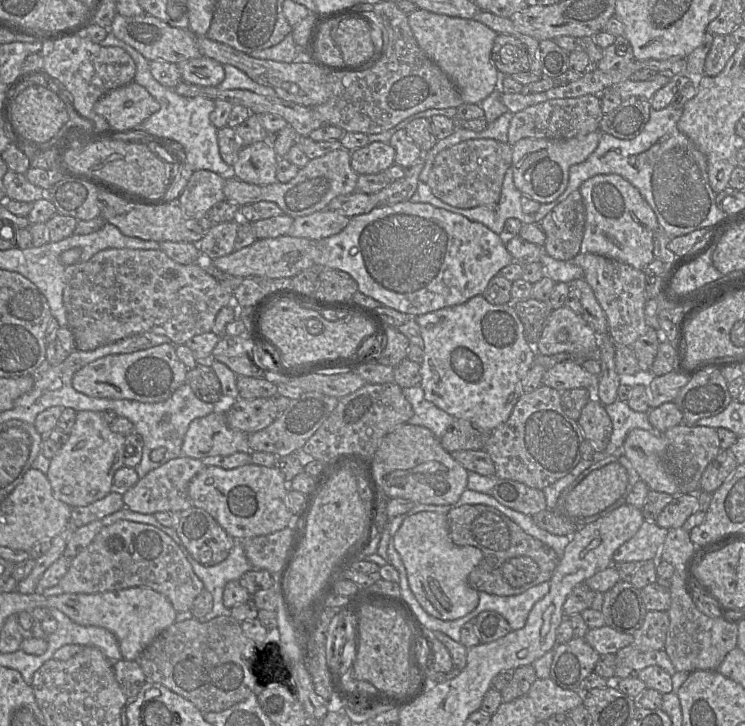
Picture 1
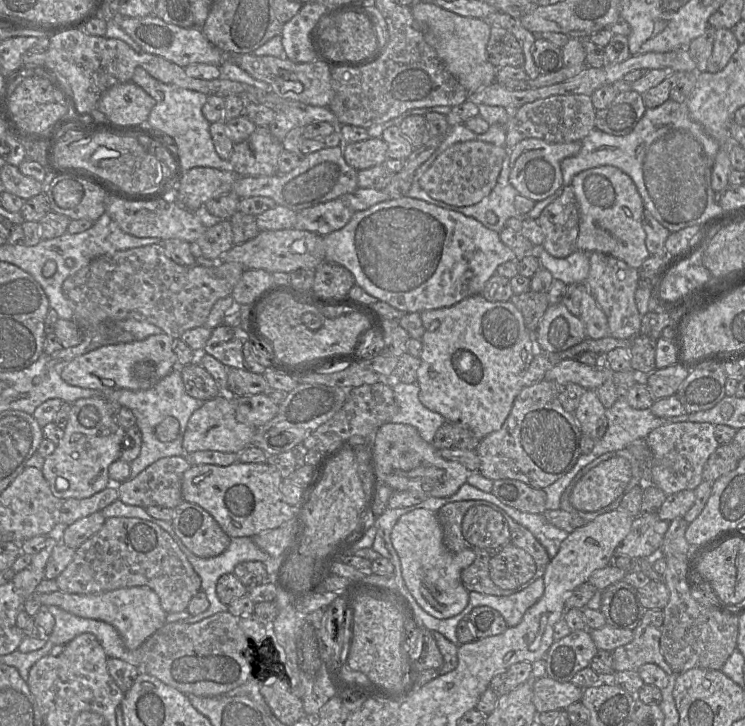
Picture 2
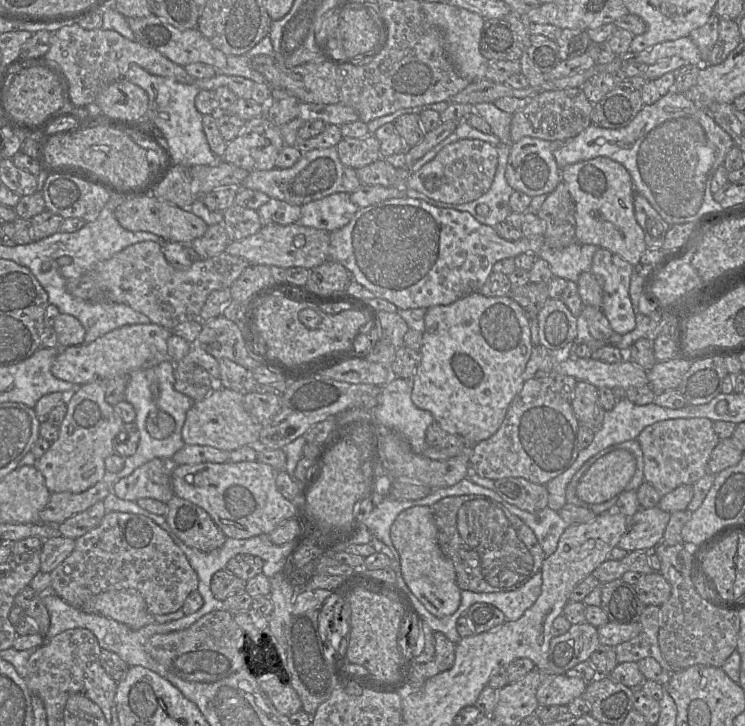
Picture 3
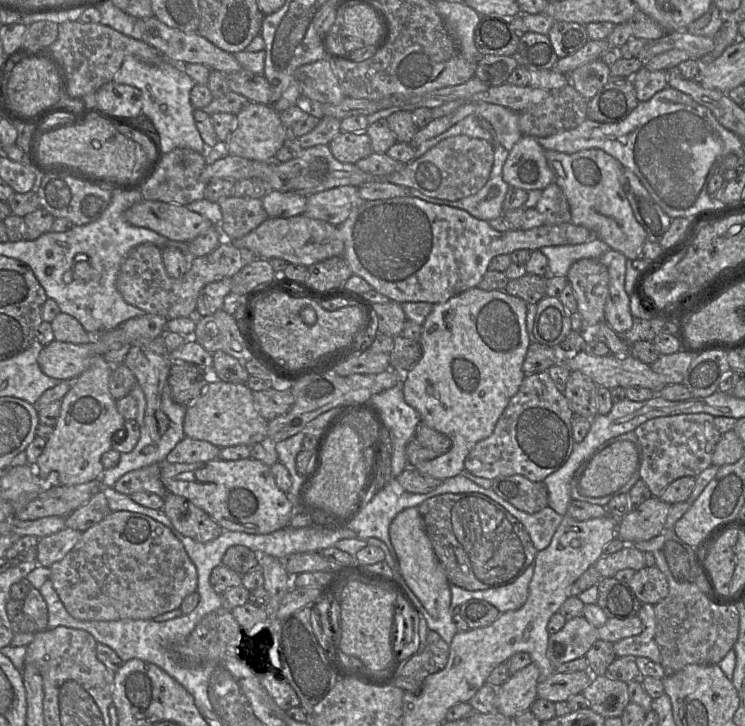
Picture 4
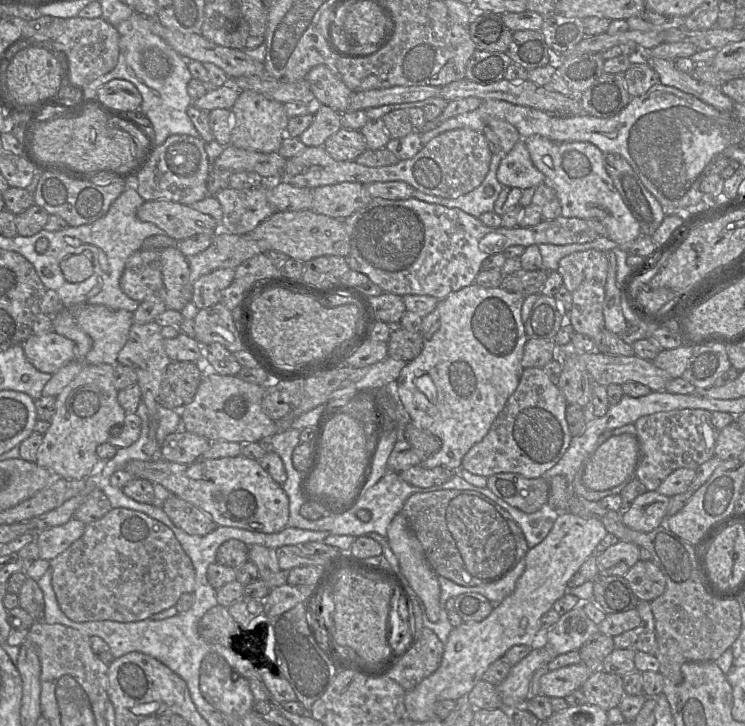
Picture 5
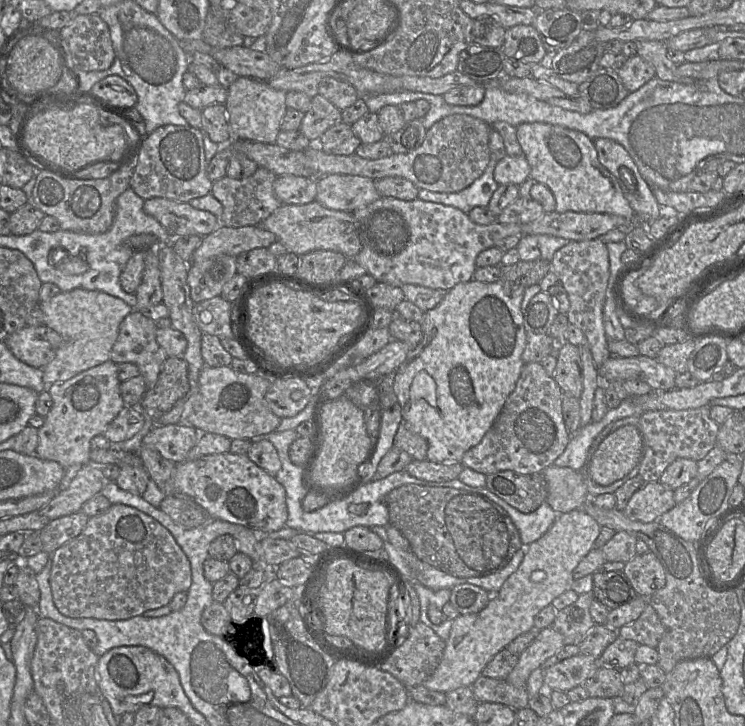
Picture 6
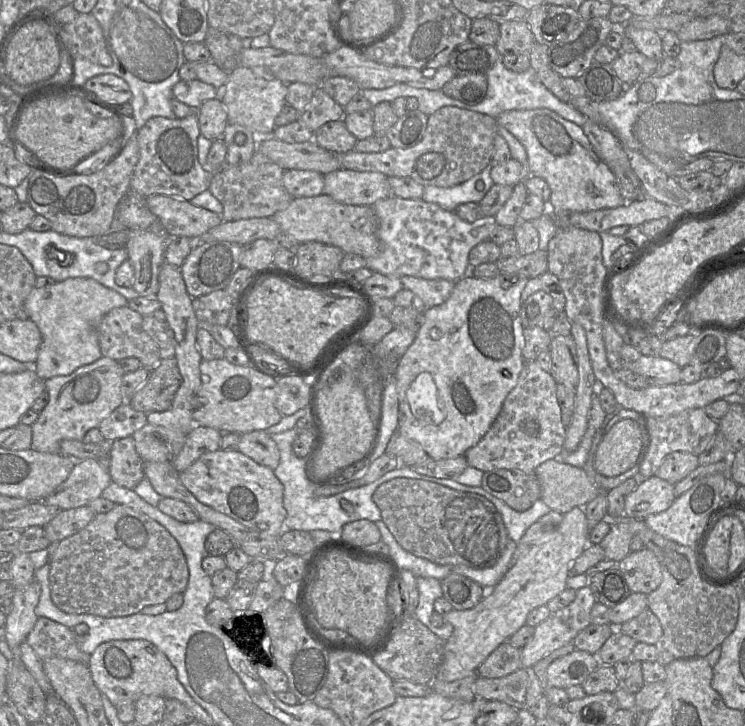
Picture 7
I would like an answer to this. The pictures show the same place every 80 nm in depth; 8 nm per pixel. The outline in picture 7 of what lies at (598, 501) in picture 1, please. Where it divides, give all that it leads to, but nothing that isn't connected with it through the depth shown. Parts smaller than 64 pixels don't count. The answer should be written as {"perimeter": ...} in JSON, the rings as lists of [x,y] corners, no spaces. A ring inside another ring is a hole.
{"perimeter":[[[630,418],[619,420],[611,426],[599,443],[594,458],[594,468],[603,476],[618,476],[633,468],[640,456],[643,456],[644,459],[647,447],[648,429],[645,438],[640,425],[635,420]]]}

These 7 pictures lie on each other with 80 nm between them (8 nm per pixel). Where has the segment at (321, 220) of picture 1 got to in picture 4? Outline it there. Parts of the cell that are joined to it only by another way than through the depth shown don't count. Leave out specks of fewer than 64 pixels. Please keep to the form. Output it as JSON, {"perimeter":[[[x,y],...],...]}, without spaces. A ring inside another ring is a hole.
{"perimeter":[[[335,187],[308,196],[304,214],[339,227],[363,202],[359,187]]]}

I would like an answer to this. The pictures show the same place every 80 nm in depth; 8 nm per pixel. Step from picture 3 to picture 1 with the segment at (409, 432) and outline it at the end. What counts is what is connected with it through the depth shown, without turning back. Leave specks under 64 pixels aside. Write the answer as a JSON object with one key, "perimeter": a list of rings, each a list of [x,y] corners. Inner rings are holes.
{"perimeter":[[[421,386],[404,388],[402,392],[413,409],[413,416],[408,424],[423,426],[440,440],[455,418],[427,401]]]}

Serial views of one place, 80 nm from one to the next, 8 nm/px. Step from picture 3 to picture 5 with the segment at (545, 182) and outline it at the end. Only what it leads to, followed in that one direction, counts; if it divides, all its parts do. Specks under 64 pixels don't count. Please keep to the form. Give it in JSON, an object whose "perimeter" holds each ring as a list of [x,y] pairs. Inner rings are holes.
{"perimeter":[[[524,139],[518,141],[501,161],[497,179],[503,186],[521,190],[544,183],[545,176],[533,164]]]}

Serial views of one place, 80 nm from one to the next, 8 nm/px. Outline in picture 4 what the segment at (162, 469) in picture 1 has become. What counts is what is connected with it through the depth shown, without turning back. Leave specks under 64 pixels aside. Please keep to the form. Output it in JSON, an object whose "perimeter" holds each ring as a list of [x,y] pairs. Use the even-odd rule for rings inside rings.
{"perimeter":[[[154,463],[124,474],[114,484],[114,489],[130,496],[135,492],[150,492],[165,498],[167,489],[161,481],[161,463]]]}

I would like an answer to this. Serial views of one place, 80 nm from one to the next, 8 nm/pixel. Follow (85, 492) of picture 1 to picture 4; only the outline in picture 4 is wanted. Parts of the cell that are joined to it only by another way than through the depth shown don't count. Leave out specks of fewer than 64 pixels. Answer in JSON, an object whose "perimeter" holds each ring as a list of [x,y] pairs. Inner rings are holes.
{"perimeter":[[[98,357],[94,360],[94,363],[86,370],[84,371],[78,378],[76,378],[72,386],[70,387],[69,391],[66,393],[66,395],[61,400],[61,412],[58,418],[58,421],[56,425],[54,426],[53,433],[50,435],[50,437],[46,440],[46,446],[42,452],[42,454],[39,456],[37,463],[35,465],[35,469],[39,477],[44,481],[44,489],[46,488],[46,485],[52,486],[52,485],[77,485],[77,484],[83,484],[86,482],[90,482],[93,480],[96,480],[104,471],[103,464],[101,462],[101,456],[110,450],[112,448],[113,441],[119,440],[118,434],[124,431],[125,429],[125,421],[126,419],[118,412],[117,405],[115,400],[109,390],[109,379],[112,372],[113,366],[110,365],[108,362],[105,361],[103,357]]]}

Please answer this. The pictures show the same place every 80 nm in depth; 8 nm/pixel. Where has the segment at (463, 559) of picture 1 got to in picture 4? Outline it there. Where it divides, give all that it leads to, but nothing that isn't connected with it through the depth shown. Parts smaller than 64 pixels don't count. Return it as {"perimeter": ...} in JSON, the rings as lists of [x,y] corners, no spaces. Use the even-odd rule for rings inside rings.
{"perimeter":[[[417,506],[407,508],[395,516],[389,527],[389,536],[400,572],[409,588],[433,618],[444,615],[451,605],[450,582],[433,550]]]}

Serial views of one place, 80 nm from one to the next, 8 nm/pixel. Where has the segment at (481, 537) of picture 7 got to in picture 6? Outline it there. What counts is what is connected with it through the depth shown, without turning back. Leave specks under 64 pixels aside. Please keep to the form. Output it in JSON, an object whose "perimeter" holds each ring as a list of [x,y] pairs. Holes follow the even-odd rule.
{"perimeter":[[[405,484],[387,494],[386,505],[389,523],[409,541],[413,553],[422,562],[457,578],[498,573],[524,547],[508,513],[479,492]]]}

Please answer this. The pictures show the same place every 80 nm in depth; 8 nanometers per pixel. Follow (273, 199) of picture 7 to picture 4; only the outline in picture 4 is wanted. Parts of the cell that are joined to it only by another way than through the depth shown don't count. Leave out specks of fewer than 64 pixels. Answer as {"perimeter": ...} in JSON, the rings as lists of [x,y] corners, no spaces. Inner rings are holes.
{"perimeter":[[[232,195],[218,203],[222,210],[219,228],[224,239],[230,241],[244,237],[268,218],[260,198]]]}

